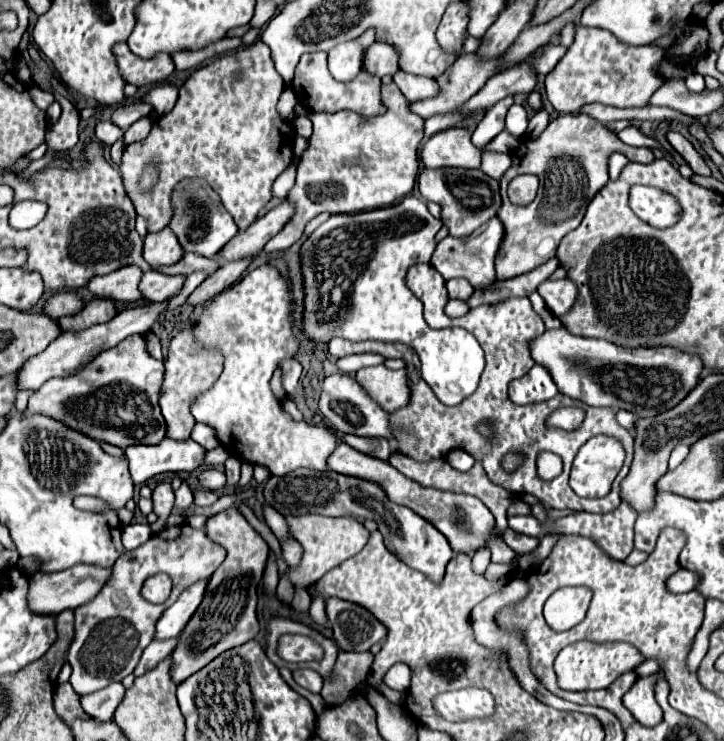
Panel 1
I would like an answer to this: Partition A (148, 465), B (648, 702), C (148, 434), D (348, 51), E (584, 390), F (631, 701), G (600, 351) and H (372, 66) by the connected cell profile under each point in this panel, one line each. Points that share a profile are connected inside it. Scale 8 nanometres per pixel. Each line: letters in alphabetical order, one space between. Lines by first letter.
A
B F
C
D
E G
H

